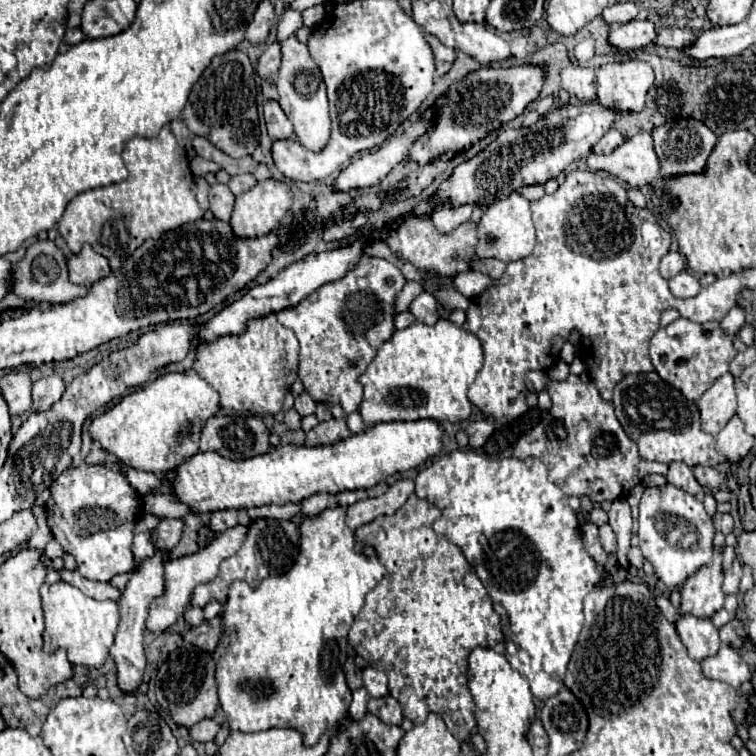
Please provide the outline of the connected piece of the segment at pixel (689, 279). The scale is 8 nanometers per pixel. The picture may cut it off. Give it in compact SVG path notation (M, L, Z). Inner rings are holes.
M688 271L678 273L678 275L672 277L668 283L670 283L670 291L672 291L676 297L682 297L682 299L694 297L694 295L698 295L698 291L702 289L698 277L692 275L692 273L688 273Z

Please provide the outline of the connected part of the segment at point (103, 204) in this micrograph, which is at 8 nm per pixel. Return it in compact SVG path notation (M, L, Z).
M164 125L160 135L154 139L130 139L122 151L122 159L130 173L128 179L84 191L68 203L64 217L58 223L58 231L72 253L78 253L82 245L88 243L108 259L114 255L126 259L146 239L158 239L158 235L202 217L192 191L194 177L190 173L186 153L178 153L178 143L170 125Z

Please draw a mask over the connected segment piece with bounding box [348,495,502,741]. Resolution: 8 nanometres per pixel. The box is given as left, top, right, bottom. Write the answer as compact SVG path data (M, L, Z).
M410 495L394 515L378 517L356 529L358 545L366 543L376 549L380 563L386 567L386 575L366 595L366 603L354 619L348 639L358 655L364 653L361 657L365 660L368 655L372 667L386 671L390 695L402 705L404 717L418 725L426 721L428 713L438 713L448 731L462 741L476 729L474 701L466 687L466 659L474 647L496 647L502 639L502 627L488 593L484 593L484 585L464 559L460 547L450 543L444 535L434 533L432 523L438 515L440 511L434 505Z

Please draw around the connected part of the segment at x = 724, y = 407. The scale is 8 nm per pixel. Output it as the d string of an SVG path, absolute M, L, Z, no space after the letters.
M730 373L722 375L700 399L698 409L702 415L702 429L710 435L716 435L736 413L736 395L734 395L734 377Z

